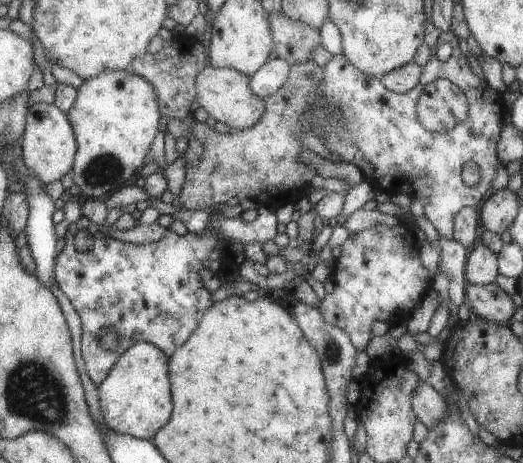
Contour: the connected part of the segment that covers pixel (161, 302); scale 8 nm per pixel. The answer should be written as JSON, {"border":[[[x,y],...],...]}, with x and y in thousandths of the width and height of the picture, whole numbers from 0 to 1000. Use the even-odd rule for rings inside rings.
{"border":[[[497,443],[489,449],[491,464],[480,479],[457,473],[449,456],[424,467],[419,492],[403,492],[402,482],[380,503],[350,499],[340,492],[323,495],[314,510],[300,521],[273,527],[241,525],[226,521],[195,503],[184,484],[170,479],[155,467],[143,479],[128,486],[122,501],[122,533],[111,544],[103,570],[103,609],[120,635],[130,644],[136,661],[151,683],[155,695],[153,765],[166,812],[182,832],[189,832],[207,808],[207,799],[256,739],[277,737],[293,741],[304,756],[325,771],[365,726],[369,711],[382,700],[390,674],[405,659],[402,631],[384,613],[384,583],[403,583],[403,592],[419,600],[440,572],[446,570],[442,553],[419,553],[415,527],[419,514],[436,514],[451,527],[465,531],[480,523],[505,525],[518,518],[530,505],[530,477],[524,454]],[[163,495],[178,514],[178,536],[170,544],[147,544],[140,533],[140,510],[149,497]],[[214,704],[226,721],[222,749],[210,758],[193,752],[184,737],[184,721],[191,708]]]}

